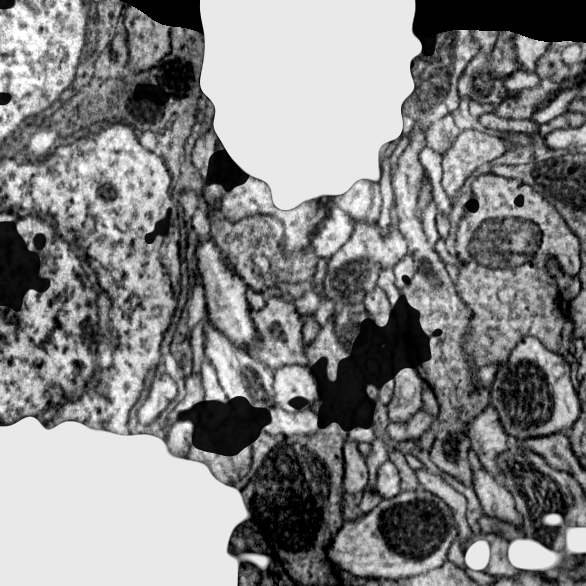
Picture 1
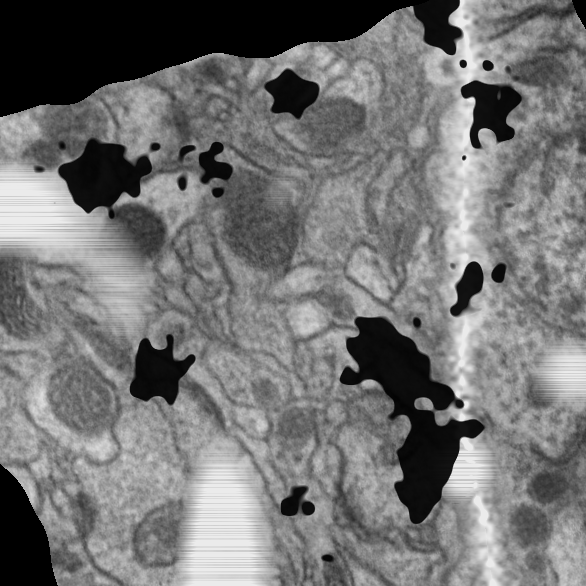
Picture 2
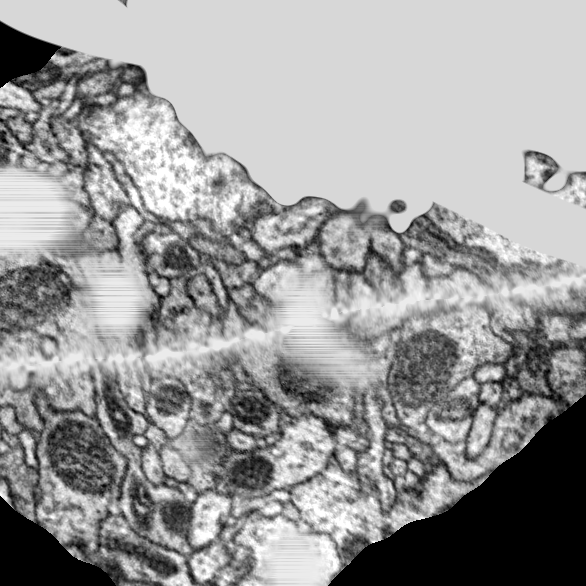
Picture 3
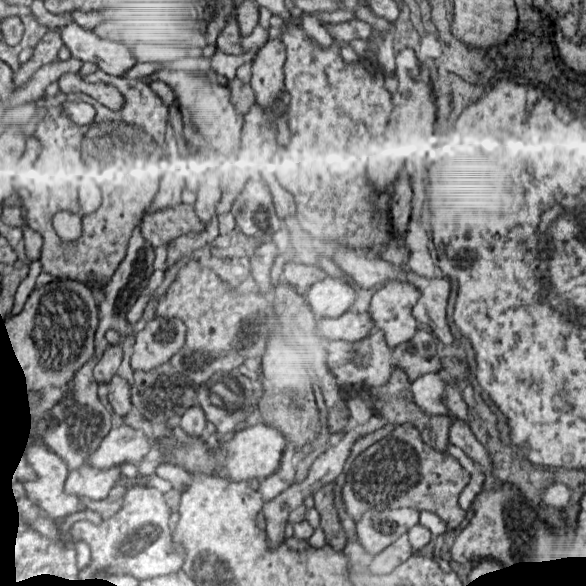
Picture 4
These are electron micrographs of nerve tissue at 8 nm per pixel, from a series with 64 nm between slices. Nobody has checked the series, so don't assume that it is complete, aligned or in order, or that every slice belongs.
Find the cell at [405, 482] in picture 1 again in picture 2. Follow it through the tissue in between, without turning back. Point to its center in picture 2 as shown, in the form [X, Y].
[175, 294]

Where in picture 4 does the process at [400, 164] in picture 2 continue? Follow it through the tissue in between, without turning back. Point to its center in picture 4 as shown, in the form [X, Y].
[460, 436]

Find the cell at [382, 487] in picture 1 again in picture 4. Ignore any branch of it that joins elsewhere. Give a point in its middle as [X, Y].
[193, 421]

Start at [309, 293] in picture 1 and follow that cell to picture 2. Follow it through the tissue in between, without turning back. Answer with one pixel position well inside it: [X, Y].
[318, 385]

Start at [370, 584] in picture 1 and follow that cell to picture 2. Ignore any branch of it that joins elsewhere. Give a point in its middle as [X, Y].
[148, 130]

